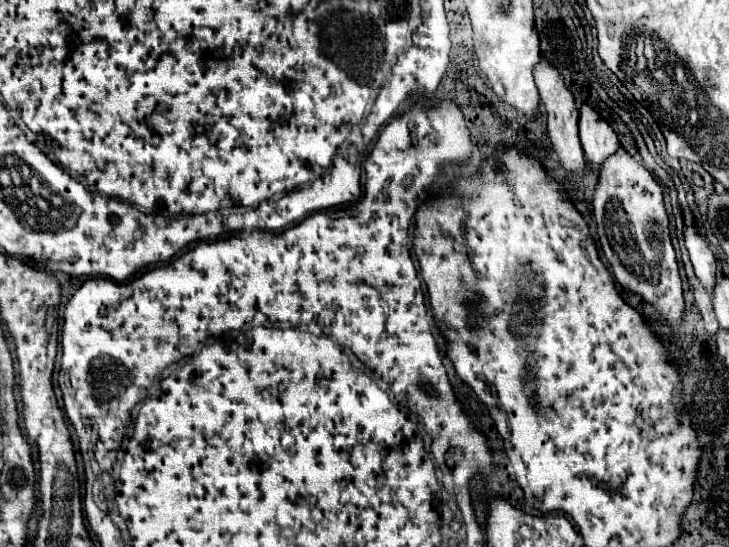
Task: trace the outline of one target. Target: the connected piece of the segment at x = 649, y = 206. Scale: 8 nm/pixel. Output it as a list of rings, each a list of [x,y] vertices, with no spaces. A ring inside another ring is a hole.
[[[620,148],[600,168],[592,206],[598,226],[598,240],[616,282],[654,304],[672,328],[680,326],[684,298],[670,238],[670,218],[664,208],[662,188],[650,170]]]

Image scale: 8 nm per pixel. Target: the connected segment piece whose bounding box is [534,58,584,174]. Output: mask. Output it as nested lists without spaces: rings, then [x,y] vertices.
[[[540,58],[540,62],[534,66],[534,82],[538,86],[540,100],[548,112],[548,136],[554,152],[558,154],[558,160],[568,172],[584,174],[584,150],[578,138],[578,108],[572,92],[564,86],[562,74],[546,58]]]

